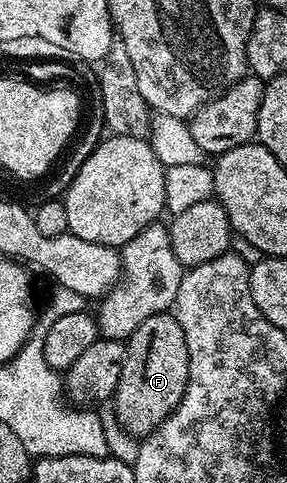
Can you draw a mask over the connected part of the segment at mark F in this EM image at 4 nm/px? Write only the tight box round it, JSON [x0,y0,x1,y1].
[111,312,189,439]

